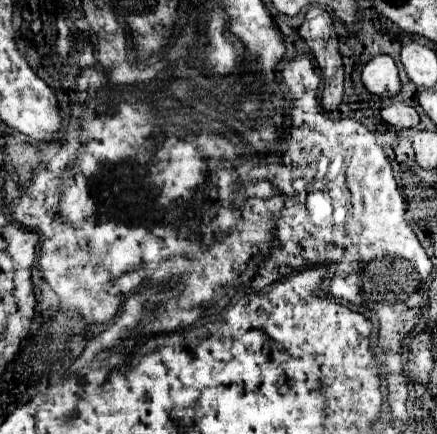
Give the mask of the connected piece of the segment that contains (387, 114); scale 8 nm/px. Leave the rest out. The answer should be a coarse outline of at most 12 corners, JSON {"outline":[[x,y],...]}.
{"outline":[[400,100],[384,102],[380,114],[396,128],[412,128],[418,112]]}

